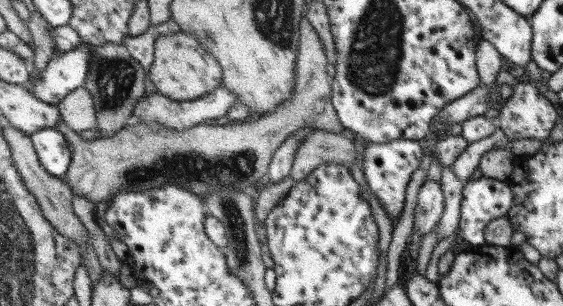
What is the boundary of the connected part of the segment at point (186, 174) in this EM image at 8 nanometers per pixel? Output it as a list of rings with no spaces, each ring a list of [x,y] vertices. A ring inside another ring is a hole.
[[[305,17],[301,20],[300,25],[301,39],[299,46],[299,61],[295,68],[295,88],[291,92],[291,98],[283,104],[279,104],[277,110],[269,112],[259,118],[246,119],[243,121],[230,122],[225,125],[207,125],[205,123],[195,125],[195,127],[175,130],[165,124],[130,124],[128,127],[121,129],[115,135],[109,137],[99,137],[95,140],[85,140],[79,132],[69,129],[64,121],[59,121],[57,127],[67,139],[67,143],[72,146],[73,155],[72,164],[64,180],[73,187],[73,193],[85,199],[91,199],[93,203],[109,201],[115,192],[119,190],[151,190],[165,186],[165,184],[179,184],[185,186],[205,199],[207,194],[211,194],[215,188],[227,186],[229,188],[247,189],[254,191],[254,185],[259,184],[263,177],[268,175],[271,162],[274,160],[275,153],[286,143],[287,137],[303,127],[315,125],[319,130],[329,130],[333,133],[345,133],[347,128],[339,119],[337,110],[334,108],[332,101],[332,80],[329,79],[327,71],[327,53],[323,47],[323,39],[317,33],[317,29]]]

